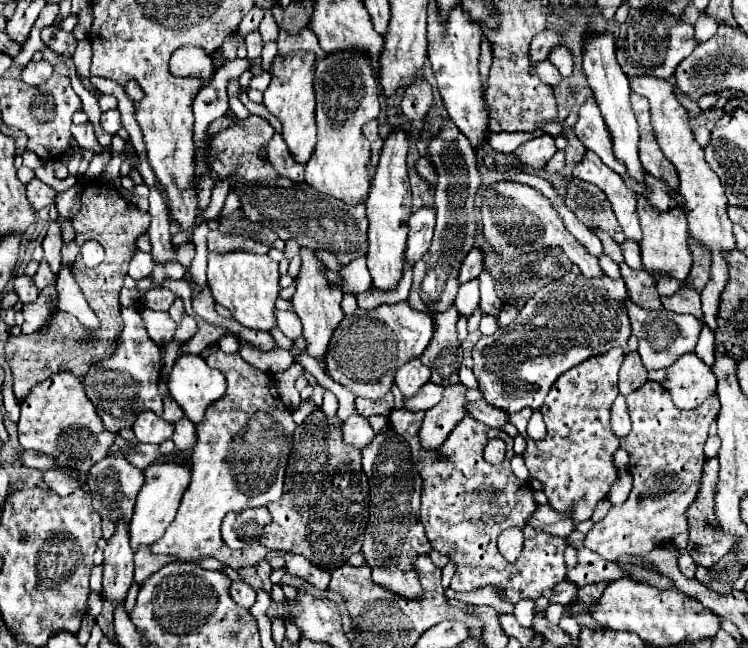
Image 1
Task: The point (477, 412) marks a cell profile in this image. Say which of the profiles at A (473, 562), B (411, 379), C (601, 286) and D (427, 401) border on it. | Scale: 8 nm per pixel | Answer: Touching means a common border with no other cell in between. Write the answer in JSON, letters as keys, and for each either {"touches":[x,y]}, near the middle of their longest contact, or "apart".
{"A":{"touches":[481,421]},"B":"apart","C":{"touches":[494,406]},"D":"apart"}

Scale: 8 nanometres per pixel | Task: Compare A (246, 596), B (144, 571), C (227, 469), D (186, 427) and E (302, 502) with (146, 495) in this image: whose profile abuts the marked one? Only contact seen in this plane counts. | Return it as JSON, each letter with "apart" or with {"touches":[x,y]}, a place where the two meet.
{"A":"apart","B":{"touches":[142,544]},"C":{"touches":[179,502]},"D":{"touches":[183,449]},"E":"apart"}

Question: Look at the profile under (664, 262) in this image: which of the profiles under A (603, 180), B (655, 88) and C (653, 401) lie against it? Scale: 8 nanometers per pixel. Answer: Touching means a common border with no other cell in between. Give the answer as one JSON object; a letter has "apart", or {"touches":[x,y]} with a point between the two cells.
{"A":{"touches":[638,219]},"B":{"touches":[686,219]},"C":"apart"}

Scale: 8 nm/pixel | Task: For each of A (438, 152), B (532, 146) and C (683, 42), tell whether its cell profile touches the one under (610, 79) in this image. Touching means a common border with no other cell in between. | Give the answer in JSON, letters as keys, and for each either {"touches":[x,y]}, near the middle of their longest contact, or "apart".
{"A":"apart","B":"apart","C":{"touches":[617,61]}}

